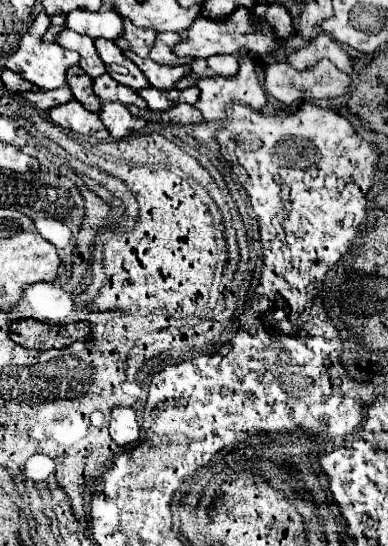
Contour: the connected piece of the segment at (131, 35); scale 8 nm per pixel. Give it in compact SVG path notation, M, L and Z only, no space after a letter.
M123 19L123 25L125 25L125 31L123 31L123 35L115 41L115 45L121 47L121 49L133 51L133 53L137 53L139 57L147 57L149 49L153 47L153 41L155 41L155 31L153 31L153 29L135 27L129 19Z

